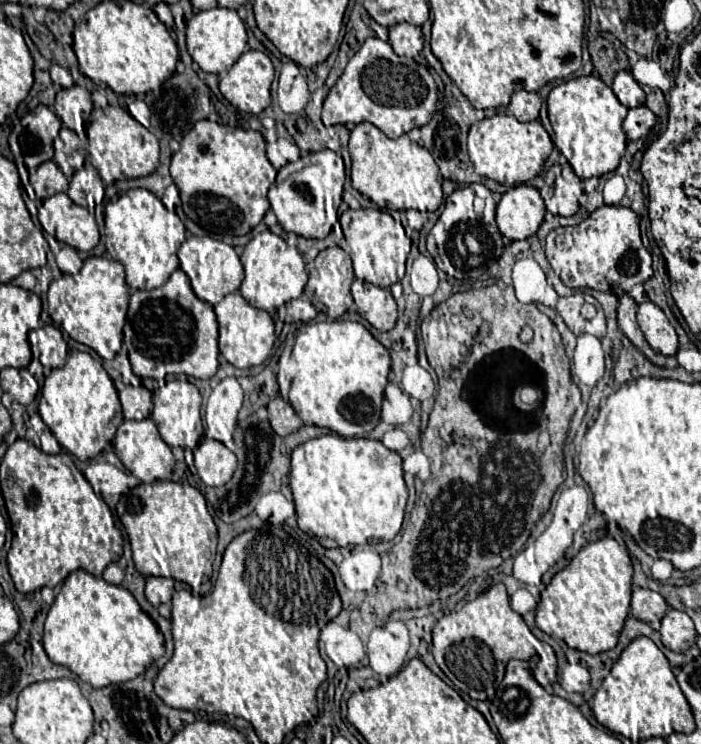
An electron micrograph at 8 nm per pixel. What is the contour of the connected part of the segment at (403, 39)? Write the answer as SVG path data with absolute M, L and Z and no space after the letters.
M407 22L395 24L389 28L389 44L393 46L395 54L399 56L417 56L423 48L423 34L419 26L411 26Z

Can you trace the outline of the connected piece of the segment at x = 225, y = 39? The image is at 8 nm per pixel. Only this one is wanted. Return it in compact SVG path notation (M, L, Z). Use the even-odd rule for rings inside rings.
M231 8L203 10L197 12L187 24L187 50L193 62L197 62L203 72L223 76L235 64L235 60L245 52L245 48L247 48L247 30L237 10Z

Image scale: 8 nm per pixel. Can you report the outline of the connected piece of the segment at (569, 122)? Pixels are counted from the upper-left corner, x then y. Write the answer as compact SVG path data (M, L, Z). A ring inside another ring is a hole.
M581 76L561 82L549 92L547 110L555 132L555 146L561 150L581 180L603 176L619 166L627 146L627 136L621 124L629 110L619 104L613 90L601 78Z

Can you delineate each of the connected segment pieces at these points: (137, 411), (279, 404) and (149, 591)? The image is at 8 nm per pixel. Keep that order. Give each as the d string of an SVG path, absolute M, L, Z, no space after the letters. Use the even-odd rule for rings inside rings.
M125 386L119 392L121 406L123 406L123 416L127 420L143 420L149 418L153 402L151 402L151 392L145 386Z
M281 396L273 398L269 404L267 404L267 410L269 410L269 422L273 426L273 430L279 434L279 436L289 436L291 432L295 432L297 428L303 426L303 422L297 418L295 410L291 408L289 402L285 402Z
M149 576L149 578L147 578L147 588L145 588L147 600L149 600L153 606L159 606L159 604L163 604L163 602L171 602L173 584L175 584L173 578L161 578L161 576L155 578L155 576Z

